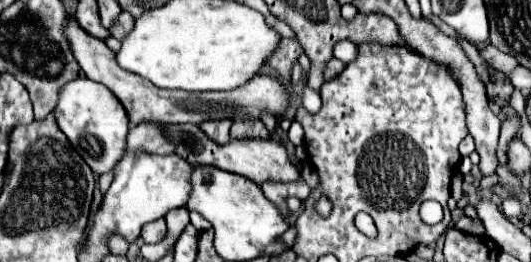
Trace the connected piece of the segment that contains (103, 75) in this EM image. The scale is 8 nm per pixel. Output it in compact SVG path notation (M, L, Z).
M67 17L67 39L71 41L71 49L75 53L75 59L79 67L85 71L85 75L91 81L103 83L111 89L111 93L123 103L131 125L139 125L143 121L161 121L161 123L197 123L209 119L255 119L261 115L263 109L267 109L273 115L281 115L289 107L289 93L285 87L267 75L255 75L245 85L233 89L233 91L207 91L207 93L187 93L177 89L159 89L151 85L149 81L143 81L143 77L135 77L135 73L127 73L125 69L119 69L115 65L115 53L105 45L105 41L91 37L79 25L75 25L73 17Z

